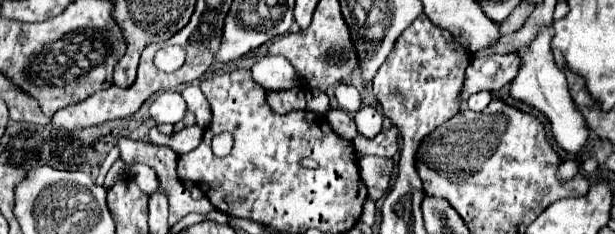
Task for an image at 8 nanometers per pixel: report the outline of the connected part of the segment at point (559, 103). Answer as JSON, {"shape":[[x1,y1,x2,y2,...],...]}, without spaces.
{"shape":[[549,27,549,29,543,29,531,45,527,45,527,47,523,47,523,49,517,51,521,55,523,67,519,69,517,77,513,79,511,95,515,99,521,99,521,101,533,105,541,113,545,113,545,117,549,117,549,121,551,121,551,131,553,131,555,143,565,153,579,157,583,153,585,145,587,145,589,131,587,131,583,115,575,109,575,103,573,103,571,95,569,95,563,71,553,61,553,55,551,55,551,49,549,49,551,39,553,39,553,29]]}

